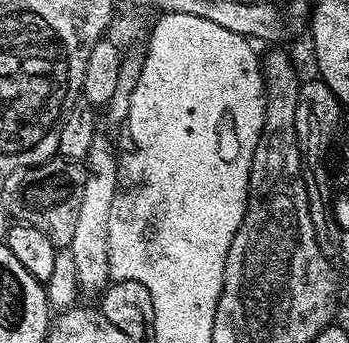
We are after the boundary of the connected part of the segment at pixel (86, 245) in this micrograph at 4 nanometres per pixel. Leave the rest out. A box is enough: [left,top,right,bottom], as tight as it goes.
[68,132,119,295]

